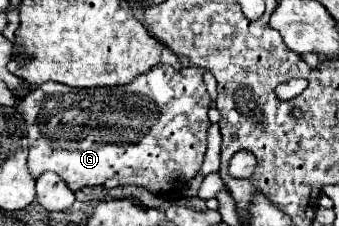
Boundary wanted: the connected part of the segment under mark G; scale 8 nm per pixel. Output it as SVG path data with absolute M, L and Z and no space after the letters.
M157 65L135 77L123 87L101 89L73 89L67 85L45 83L31 89L23 101L17 103L17 111L27 123L29 139L29 173L37 179L45 171L61 175L71 191L83 187L103 185L107 179L117 177L121 185L145 187L151 193L167 193L187 185L201 169L203 155L207 151L207 111L211 97L203 83L201 67L185 67L175 71L171 65Z

